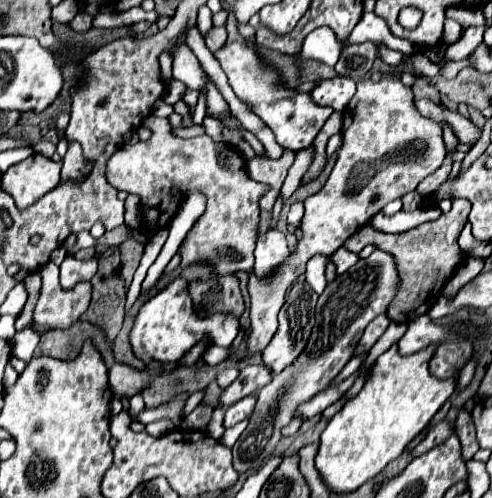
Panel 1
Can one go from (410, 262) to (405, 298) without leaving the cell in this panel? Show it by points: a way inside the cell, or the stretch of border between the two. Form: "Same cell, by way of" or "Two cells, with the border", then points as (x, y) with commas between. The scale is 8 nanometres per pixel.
Same cell, by way of (410, 280)

